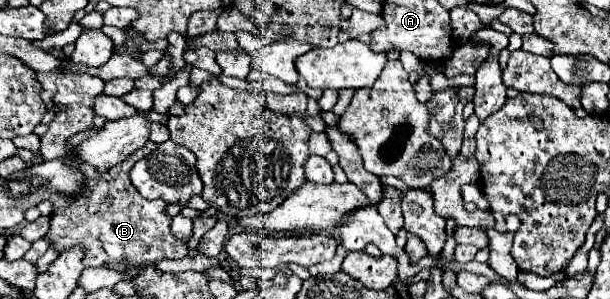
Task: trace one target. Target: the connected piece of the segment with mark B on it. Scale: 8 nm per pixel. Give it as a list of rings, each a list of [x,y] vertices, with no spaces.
[[[147,143],[107,173],[97,173],[93,167],[81,165],[91,183],[79,195],[57,195],[51,199],[55,213],[51,215],[47,237],[57,253],[81,247],[85,253],[85,267],[107,267],[119,273],[125,273],[129,267],[143,267],[145,263],[159,263],[163,259],[183,259],[189,253],[187,243],[175,239],[169,231],[171,219],[165,215],[165,201],[141,197],[129,179],[131,167],[141,157],[153,153],[155,147],[155,143]]]

